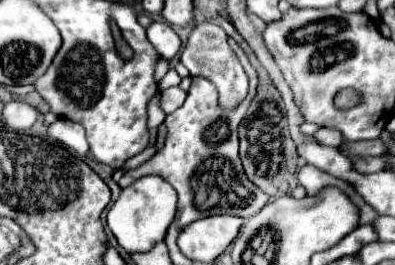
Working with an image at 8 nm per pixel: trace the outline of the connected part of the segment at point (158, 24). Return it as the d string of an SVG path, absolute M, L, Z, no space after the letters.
M154 21L146 29L146 35L148 35L148 41L154 45L154 49L166 59L172 59L180 49L180 37L164 21Z

